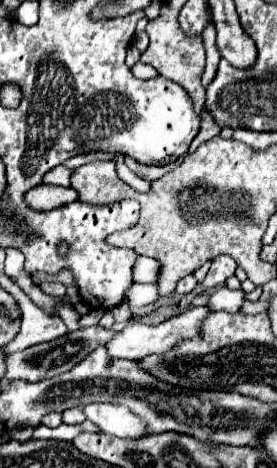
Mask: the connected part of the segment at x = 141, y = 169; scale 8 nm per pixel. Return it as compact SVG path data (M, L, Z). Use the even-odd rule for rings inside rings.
M126 158L126 166L128 166L134 174L142 176L144 180L158 180L158 178L162 178L166 172L174 170L172 166L144 166L144 164L136 162L134 158Z

